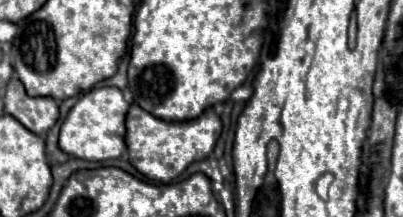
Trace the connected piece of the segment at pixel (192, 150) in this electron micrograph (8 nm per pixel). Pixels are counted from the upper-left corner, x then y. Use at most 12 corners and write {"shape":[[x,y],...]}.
{"shape":[[132,104],[130,164],[168,184],[208,158],[222,122],[164,122]]}

